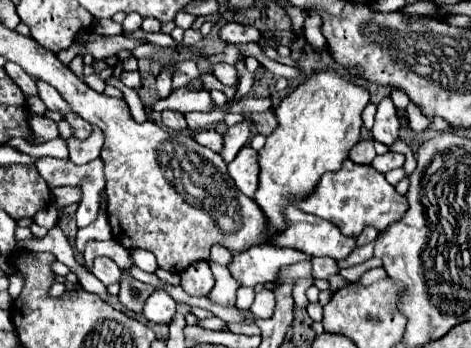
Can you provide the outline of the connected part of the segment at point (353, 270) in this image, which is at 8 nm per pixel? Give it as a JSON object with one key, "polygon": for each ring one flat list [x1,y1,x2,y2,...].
{"polygon":[[373,256,363,263,341,269,339,274,341,274,341,276,347,279,349,282,355,283,359,281,361,275,363,275,365,271,380,266,382,266,381,260]]}

